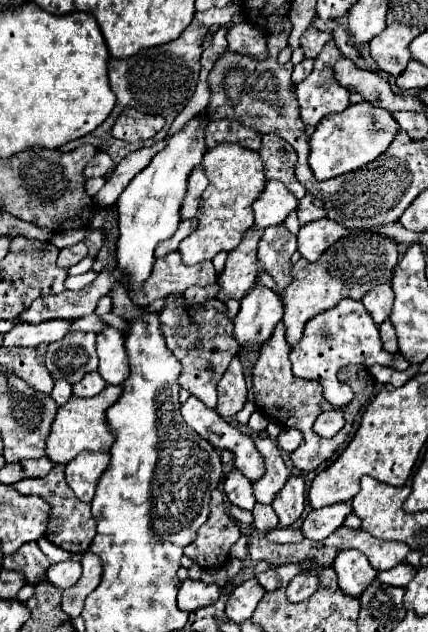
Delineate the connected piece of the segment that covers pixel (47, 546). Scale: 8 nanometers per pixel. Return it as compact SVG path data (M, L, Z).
M41 537L37 543L39 543L41 551L47 555L49 563L59 563L59 561L65 561L65 559L69 559L69 557L71 557L71 553L67 553L65 549L61 549L61 547L57 547L55 543L47 541L45 537Z

